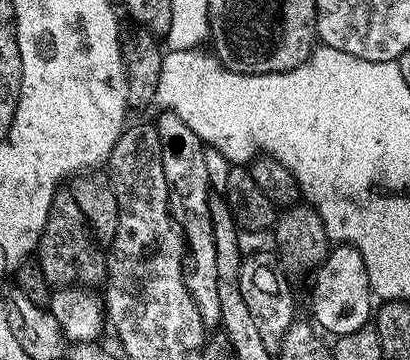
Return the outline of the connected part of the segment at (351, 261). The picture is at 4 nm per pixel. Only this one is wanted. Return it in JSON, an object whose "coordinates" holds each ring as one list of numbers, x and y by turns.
{"coordinates":[[337,244,319,269,315,270,315,277,316,286,312,289,312,309,316,312,314,321,325,334,339,335,345,332,344,317,373,316,374,294,366,275,366,263,353,245]]}

